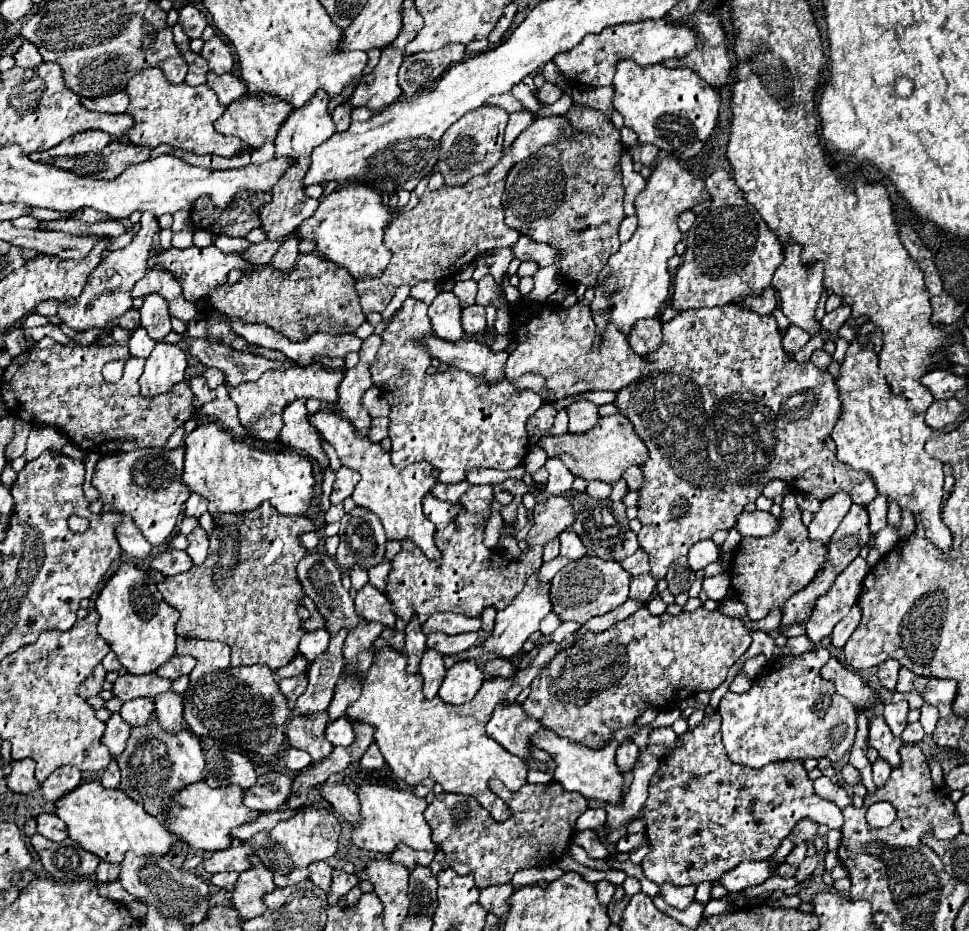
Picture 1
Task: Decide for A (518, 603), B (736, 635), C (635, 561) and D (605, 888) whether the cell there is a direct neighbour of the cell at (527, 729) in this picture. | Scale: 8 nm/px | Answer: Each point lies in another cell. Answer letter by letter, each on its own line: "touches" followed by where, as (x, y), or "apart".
A: apart
B: touches (530, 716)
C: apart
D: apart

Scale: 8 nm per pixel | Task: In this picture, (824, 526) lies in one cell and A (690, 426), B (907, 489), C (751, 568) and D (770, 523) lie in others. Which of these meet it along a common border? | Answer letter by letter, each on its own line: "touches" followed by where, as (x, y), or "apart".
A: touches (839, 492)
B: apart
C: touches (813, 540)
D: apart

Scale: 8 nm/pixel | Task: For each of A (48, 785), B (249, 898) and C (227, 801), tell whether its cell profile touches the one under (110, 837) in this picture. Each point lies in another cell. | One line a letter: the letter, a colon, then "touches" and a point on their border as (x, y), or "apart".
A: touches (70, 791)
B: apart
C: touches (172, 833)

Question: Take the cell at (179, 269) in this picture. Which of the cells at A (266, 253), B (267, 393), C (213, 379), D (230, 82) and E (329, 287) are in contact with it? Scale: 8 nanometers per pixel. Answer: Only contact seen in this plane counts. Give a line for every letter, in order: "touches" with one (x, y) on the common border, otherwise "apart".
A: touches (245, 259)
B: apart
C: apart
D: apart
E: touches (214, 288)

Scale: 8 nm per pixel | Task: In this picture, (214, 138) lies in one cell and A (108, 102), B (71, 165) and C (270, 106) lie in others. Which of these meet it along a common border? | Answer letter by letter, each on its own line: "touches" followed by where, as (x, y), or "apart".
A: touches (128, 98)
B: touches (138, 144)
C: touches (225, 134)

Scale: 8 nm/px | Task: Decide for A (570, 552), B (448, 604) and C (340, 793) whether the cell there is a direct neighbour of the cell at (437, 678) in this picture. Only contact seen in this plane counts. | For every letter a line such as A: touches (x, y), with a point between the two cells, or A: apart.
A: apart
B: apart
C: apart

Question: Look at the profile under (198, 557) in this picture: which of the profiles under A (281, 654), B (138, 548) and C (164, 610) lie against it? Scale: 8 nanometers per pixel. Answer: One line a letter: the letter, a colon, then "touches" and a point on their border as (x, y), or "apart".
A: touches (207, 553)
B: apart
C: apart

